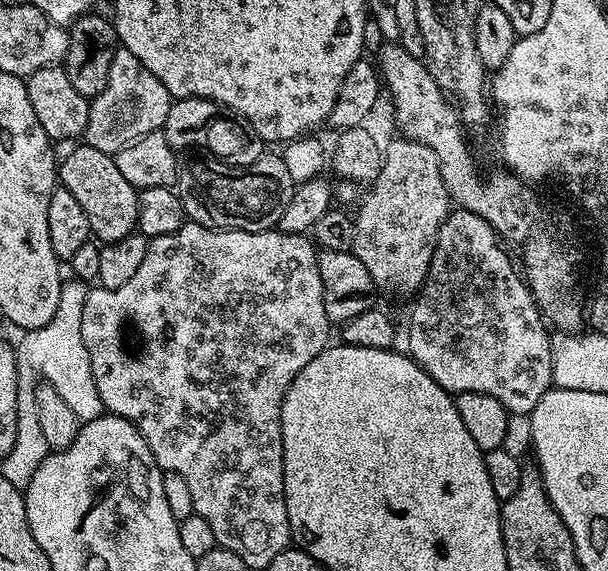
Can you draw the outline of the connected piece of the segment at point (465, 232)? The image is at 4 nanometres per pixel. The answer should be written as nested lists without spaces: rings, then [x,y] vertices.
[[[450,211],[437,235],[425,283],[412,301],[407,352],[420,368],[427,370],[427,374],[439,382],[439,386],[443,386],[443,390],[451,394],[491,394],[491,398],[499,398],[499,402],[503,402],[510,414],[528,414],[533,411],[535,402],[554,387],[551,366],[553,342],[547,321],[537,308],[529,285],[504,247],[506,245],[496,230],[479,218],[479,214]]]

